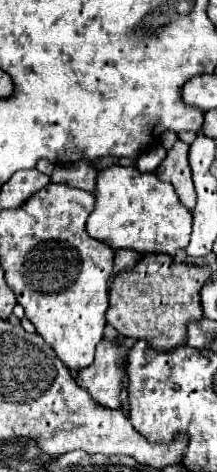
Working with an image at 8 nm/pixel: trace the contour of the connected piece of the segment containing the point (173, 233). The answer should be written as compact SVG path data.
M108 166L104 170L98 172L98 180L96 180L96 204L94 210L88 218L88 234L96 240L106 242L112 248L132 248L136 252L158 252L158 254L168 254L174 256L174 252L178 248L186 248L190 242L190 232L192 232L192 210L188 210L172 184L164 184L162 180L158 180L158 176L154 172L140 172L134 166Z

